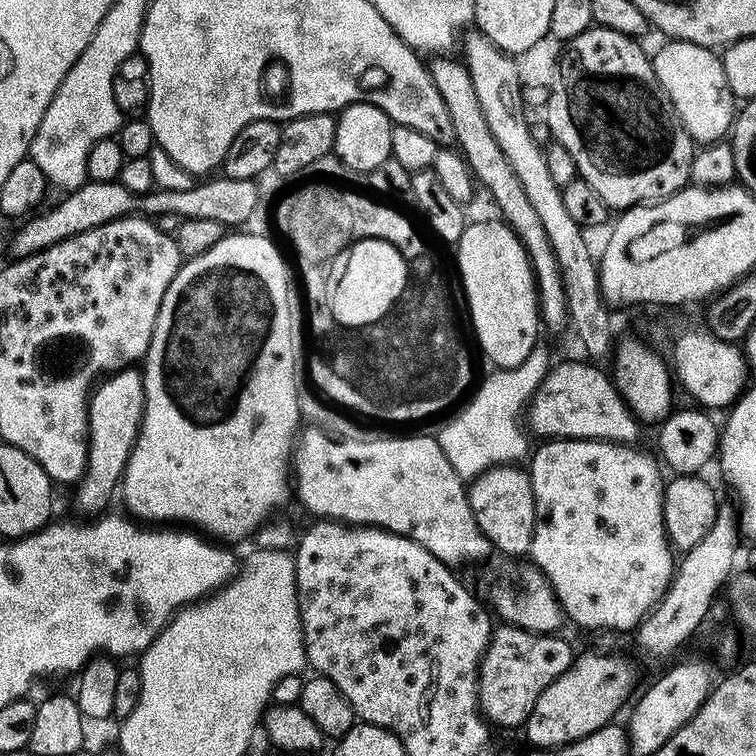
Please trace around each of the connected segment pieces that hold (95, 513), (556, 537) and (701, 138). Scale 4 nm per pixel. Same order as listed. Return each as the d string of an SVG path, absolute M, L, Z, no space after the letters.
M124 368L105 375L88 397L88 465L84 477L75 485L76 508L81 517L96 518L105 511L124 475L124 467L136 445L140 420L144 416L144 377Z
M552 438L541 444L544 445L530 456L536 503L531 563L552 583L565 617L571 623L573 620L580 628L605 628L608 632L635 629L664 597L674 571L674 549L664 529L666 480L660 477L657 457L647 456L631 444L612 444L608 440Z
M669 39L651 57L654 74L666 90L688 137L697 145L723 141L732 131L738 101L726 82L723 59L713 49L692 44L689 40Z

